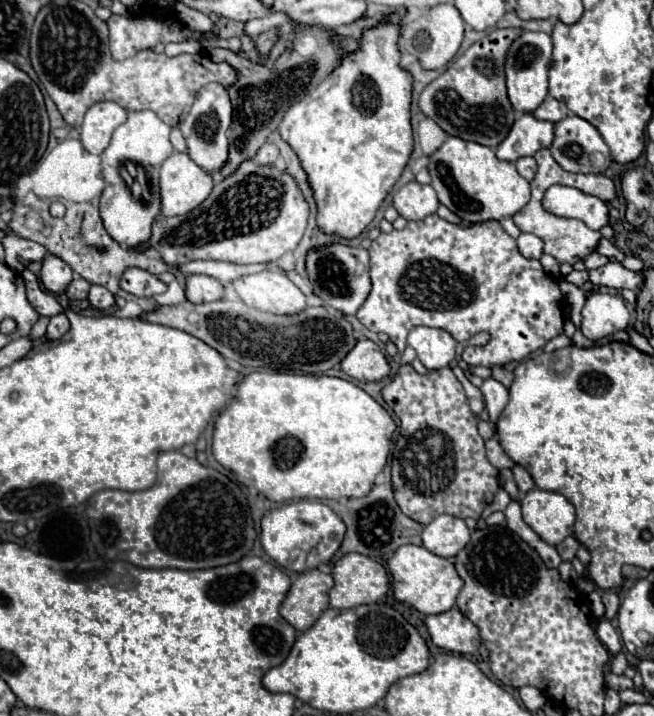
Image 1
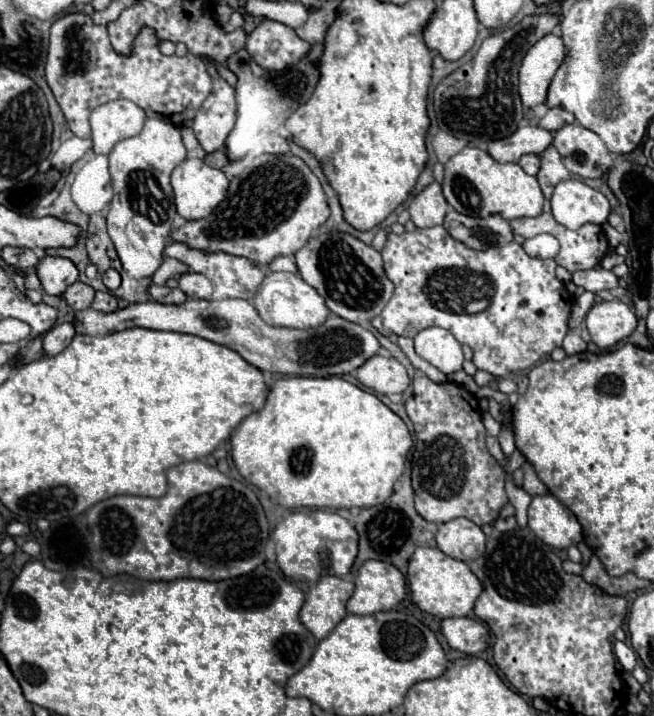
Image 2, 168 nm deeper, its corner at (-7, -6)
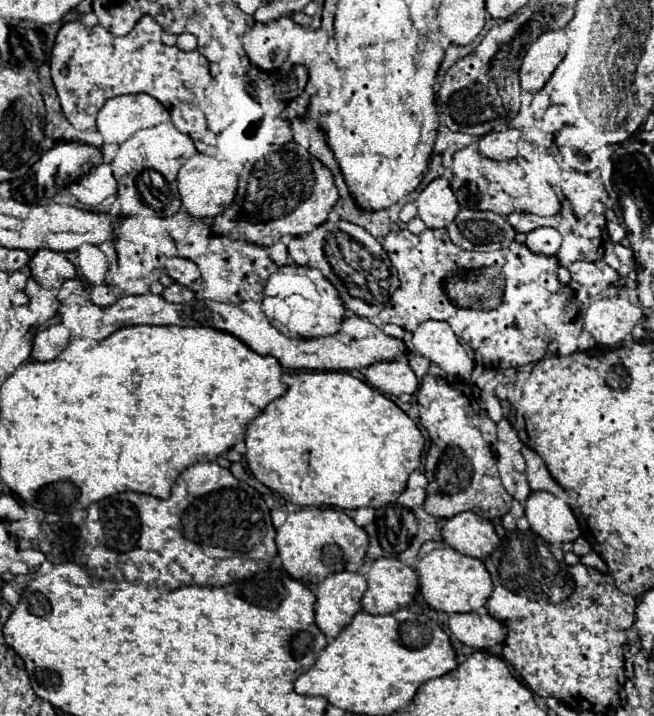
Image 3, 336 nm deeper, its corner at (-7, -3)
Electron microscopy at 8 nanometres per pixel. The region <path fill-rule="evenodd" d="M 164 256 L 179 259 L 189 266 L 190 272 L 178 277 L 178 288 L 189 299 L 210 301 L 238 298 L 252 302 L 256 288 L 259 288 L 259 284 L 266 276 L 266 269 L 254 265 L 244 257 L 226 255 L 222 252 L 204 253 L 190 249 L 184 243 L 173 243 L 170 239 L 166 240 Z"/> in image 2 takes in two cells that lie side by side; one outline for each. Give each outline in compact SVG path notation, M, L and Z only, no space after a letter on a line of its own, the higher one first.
M170 239L166 240L164 256L179 259L179 261L183 261L189 266L190 272L199 273L207 277L213 283L212 300L238 298L252 302L256 288L259 288L259 284L266 276L266 269L254 265L248 259L244 259L244 257L226 255L222 252L204 253L204 251L190 249L184 243L173 243Z
M189 272L178 277L178 288L189 299L210 301L213 296L213 283L199 273Z

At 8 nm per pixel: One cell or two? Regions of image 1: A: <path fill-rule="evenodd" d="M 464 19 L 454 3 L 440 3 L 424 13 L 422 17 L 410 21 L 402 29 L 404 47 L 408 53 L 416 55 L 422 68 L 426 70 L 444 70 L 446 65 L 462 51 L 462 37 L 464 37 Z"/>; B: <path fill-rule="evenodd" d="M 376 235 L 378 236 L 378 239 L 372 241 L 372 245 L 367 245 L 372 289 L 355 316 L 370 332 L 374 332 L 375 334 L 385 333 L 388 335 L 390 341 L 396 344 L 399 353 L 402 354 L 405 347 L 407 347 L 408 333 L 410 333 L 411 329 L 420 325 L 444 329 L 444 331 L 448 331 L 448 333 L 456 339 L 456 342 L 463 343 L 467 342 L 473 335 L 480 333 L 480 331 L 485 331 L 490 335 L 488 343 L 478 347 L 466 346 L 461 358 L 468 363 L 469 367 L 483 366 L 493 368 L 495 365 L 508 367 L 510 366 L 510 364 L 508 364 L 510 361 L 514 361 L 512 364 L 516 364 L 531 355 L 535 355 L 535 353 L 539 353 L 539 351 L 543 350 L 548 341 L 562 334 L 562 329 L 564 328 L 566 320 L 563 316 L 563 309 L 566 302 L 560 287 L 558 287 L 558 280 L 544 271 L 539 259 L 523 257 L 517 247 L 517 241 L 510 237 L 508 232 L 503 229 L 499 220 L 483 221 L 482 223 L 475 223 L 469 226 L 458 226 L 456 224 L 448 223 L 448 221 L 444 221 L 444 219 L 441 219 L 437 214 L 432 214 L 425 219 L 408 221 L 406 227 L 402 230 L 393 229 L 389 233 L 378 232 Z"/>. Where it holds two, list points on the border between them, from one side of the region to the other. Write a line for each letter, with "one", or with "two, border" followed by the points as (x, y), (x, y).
A: one
B: one

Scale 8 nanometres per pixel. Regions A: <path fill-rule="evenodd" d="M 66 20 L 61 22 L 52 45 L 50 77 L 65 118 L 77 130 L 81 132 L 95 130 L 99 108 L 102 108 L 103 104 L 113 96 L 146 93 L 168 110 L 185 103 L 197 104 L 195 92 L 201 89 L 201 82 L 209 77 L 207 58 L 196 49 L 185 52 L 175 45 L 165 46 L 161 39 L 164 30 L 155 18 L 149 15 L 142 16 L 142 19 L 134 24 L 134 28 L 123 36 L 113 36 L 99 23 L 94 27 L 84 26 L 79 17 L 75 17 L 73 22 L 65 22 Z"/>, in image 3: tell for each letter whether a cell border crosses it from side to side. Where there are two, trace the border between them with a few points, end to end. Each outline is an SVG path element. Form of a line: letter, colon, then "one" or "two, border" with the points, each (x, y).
A: one

